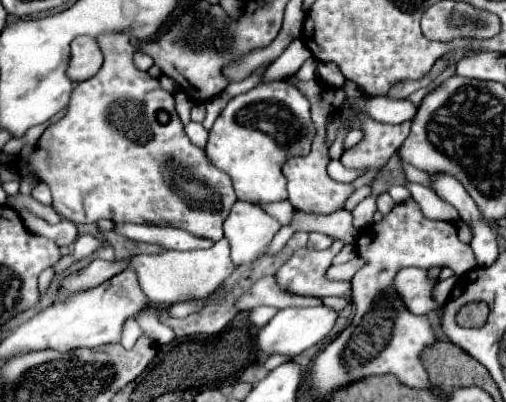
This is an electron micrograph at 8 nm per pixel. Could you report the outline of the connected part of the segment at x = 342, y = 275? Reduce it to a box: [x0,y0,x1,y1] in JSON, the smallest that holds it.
[326,257,362,281]

